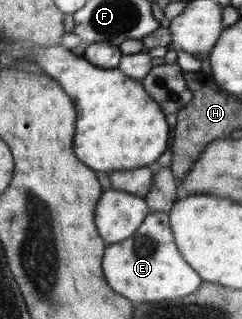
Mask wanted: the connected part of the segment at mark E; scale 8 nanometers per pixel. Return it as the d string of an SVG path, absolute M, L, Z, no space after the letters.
M150 213L138 227L137 233L106 248L107 259L102 259L102 271L107 271L111 287L115 287L119 295L127 295L127 299L131 299L133 303L185 297L201 285L201 277L189 267L189 263L179 253L167 213Z

